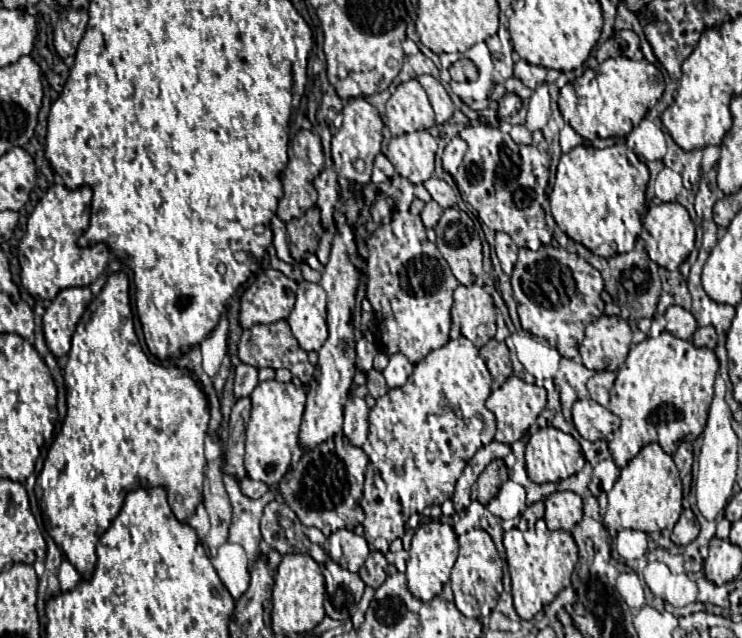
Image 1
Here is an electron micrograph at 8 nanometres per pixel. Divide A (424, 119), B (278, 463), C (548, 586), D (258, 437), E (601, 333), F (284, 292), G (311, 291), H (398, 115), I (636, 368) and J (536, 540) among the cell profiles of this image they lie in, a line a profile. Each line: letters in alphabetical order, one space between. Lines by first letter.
A H
B D
C J
E
F
G
I

